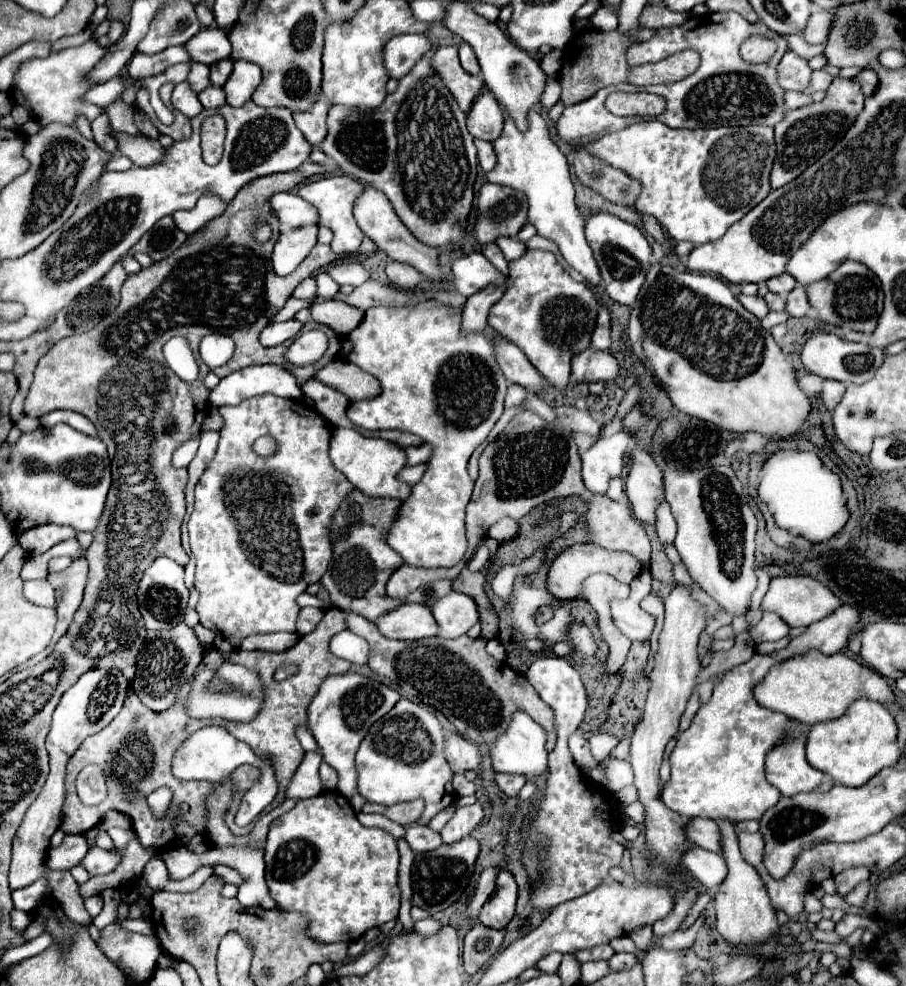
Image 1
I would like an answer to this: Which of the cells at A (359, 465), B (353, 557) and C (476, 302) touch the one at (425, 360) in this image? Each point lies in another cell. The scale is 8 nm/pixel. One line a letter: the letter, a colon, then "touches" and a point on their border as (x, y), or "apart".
A: touches (408, 496)
B: touches (388, 532)
C: touches (467, 333)

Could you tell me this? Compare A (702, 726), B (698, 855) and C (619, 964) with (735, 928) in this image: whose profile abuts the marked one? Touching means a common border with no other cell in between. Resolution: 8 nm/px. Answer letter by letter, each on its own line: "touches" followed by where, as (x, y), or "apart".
A: touches (727, 820)
B: touches (727, 869)
C: apart

